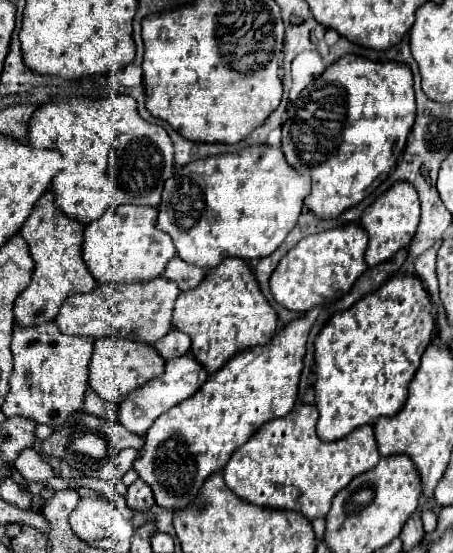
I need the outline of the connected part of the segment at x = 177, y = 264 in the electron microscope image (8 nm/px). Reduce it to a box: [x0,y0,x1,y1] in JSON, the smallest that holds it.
[164,257,204,291]

